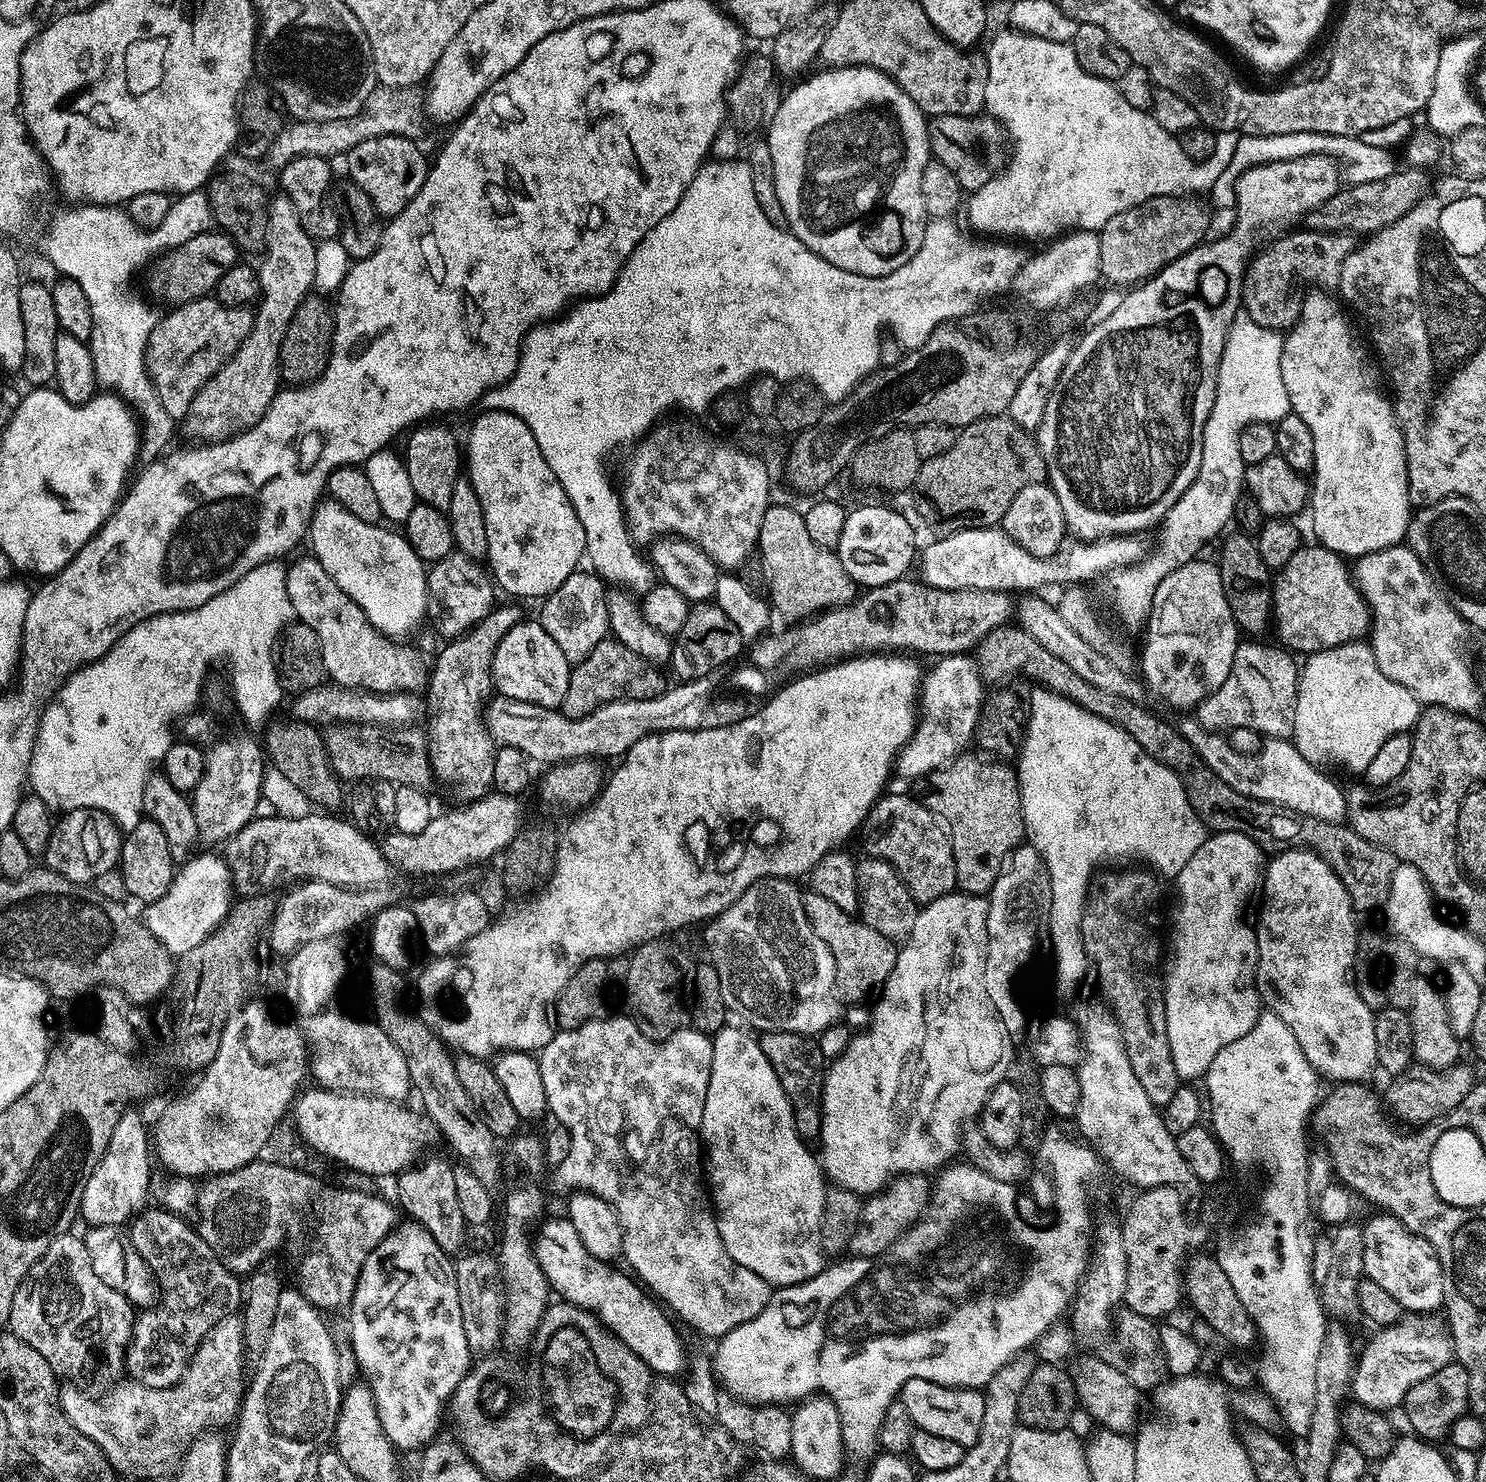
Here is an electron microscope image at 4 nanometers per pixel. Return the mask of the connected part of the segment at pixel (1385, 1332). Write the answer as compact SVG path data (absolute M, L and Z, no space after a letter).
M1407 1323L1389 1325L1379 1332L1357 1359L1356 1372L1352 1377L1353 1399L1364 1408L1375 1412L1391 1412L1401 1407L1406 1394L1422 1380L1430 1377L1448 1362L1448 1356L1438 1349L1437 1342L1428 1337L1410 1332Z

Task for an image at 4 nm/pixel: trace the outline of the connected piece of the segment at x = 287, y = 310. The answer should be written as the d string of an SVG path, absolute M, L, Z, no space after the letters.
M283 194L269 199L266 204L268 221L264 235L264 247L258 275L260 294L254 308L250 334L238 346L238 350L198 390L190 410L184 416L182 428L188 432L220 432L225 437L235 436L253 428L266 414L270 402L281 387L280 347L286 338L286 326L294 318L294 310L313 291L315 274L315 250L317 241L302 230L302 222Z

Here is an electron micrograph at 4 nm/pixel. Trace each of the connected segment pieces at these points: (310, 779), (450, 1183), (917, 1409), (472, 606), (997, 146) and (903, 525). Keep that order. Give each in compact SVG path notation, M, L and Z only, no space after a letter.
M299 722L286 724L272 731L264 741L264 748L275 768L292 784L302 795L312 803L322 807L319 809L334 812L340 807L344 794L343 783L339 776L332 771L331 760L328 757L328 747L325 737L317 727Z
M432 1156L421 1164L413 1163L395 1177L396 1200L401 1213L409 1212L411 1219L426 1229L430 1238L440 1248L441 1253L459 1253L464 1244L466 1225L462 1218L462 1210L458 1210L458 1196L454 1194L453 1165L447 1164L440 1156Z
M914 1378L904 1384L898 1400L904 1406L904 1413L919 1431L938 1434L938 1438L950 1438L950 1442L958 1442L962 1450L970 1449L978 1442L978 1430L982 1430L983 1391L974 1388L948 1388L944 1384Z
M453 550L446 558L435 561L427 569L427 581L427 615L436 623L437 630L444 638L461 636L465 630L473 628L482 618L486 618L488 611L494 607L493 577L486 571L483 563L472 560L461 552Z
M933 116L928 120L931 155L954 173L965 193L976 192L986 182L1001 175L1010 159L1010 133L993 116Z
M864 504L861 508L852 508L846 518L846 527L842 529L842 542L834 549L839 556L842 566L846 566L846 574L856 581L857 585L865 589L877 588L883 584L889 584L895 580L903 580L909 575L908 567L913 567L918 556L918 544L916 548L916 532L912 524L900 512L887 508L884 504Z

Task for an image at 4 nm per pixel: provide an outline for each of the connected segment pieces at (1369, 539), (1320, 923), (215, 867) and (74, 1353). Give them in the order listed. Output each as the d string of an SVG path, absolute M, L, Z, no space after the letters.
M1309 293L1300 317L1287 329L1282 382L1286 382L1292 412L1306 422L1314 438L1312 532L1323 547L1339 556L1359 558L1391 548L1407 537L1408 467L1393 405L1376 389L1372 368L1352 337L1347 318L1340 313L1341 305L1328 296Z
M1284 850L1281 851L1279 854L1281 856L1276 856L1267 861L1266 867L1263 869L1262 872L1262 896L1264 892L1264 901L1260 904L1260 924L1257 923L1255 925L1256 930L1256 945L1258 946L1258 950L1260 951L1260 960L1258 963L1256 963L1256 979L1254 981L1254 988L1255 991L1258 993L1259 999L1260 996L1262 999L1264 999L1263 1007L1267 1009L1267 1011L1270 1011L1274 1013L1275 1016L1278 1018L1282 1018L1282 1022L1286 1022L1286 1026L1290 1026L1292 1028L1293 1034L1298 1038L1298 1046L1302 1050L1302 1054L1306 1054L1306 1058L1308 1061L1311 1062L1313 1069L1321 1077L1329 1076L1330 1079L1332 1079L1332 1082L1364 1082L1367 1081L1369 1078L1368 1075L1371 1074L1372 1068L1373 1072L1374 1069L1377 1067L1376 1063L1376 1043L1374 1042L1374 1022L1376 1021L1376 1017L1374 1015L1374 1010L1370 1006L1366 1004L1363 997L1361 996L1361 989L1359 987L1352 985L1352 972L1354 976L1354 969L1356 968L1356 943L1357 943L1357 937L1358 937L1358 927L1356 928L1356 919L1358 919L1358 913L1355 908L1352 906L1352 899L1350 898L1350 894L1346 890L1346 886L1344 883L1340 881L1338 878L1338 874L1334 874L1334 870L1321 856L1316 855L1315 852L1311 850Z
M193 855L173 875L170 890L162 894L158 902L143 909L142 923L148 927L150 934L154 934L154 938L160 940L160 945L173 954L183 954L197 948L228 919L233 907L234 879L227 863L221 857L219 860L216 856L200 855Z
M72 1235L56 1236L50 1242L46 1254L42 1254L42 1258L34 1262L14 1294L8 1324L11 1335L34 1346L34 1350L38 1350L38 1354L46 1358L57 1377L85 1390L104 1390L113 1382L119 1381L125 1371L124 1354L134 1327L134 1308L123 1293L106 1286L94 1274L83 1239L79 1235Z

